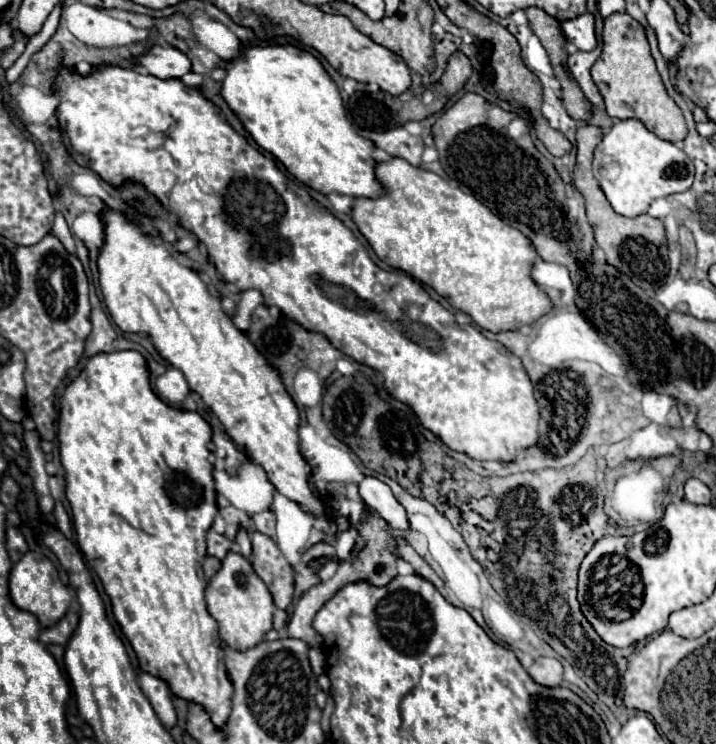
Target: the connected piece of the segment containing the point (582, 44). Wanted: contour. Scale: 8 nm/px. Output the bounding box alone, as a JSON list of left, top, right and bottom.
[561,13,597,51]

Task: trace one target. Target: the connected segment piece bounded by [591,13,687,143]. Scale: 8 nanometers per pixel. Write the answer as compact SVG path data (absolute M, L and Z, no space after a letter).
M615 13L605 19L603 51L591 67L591 77L603 95L607 115L617 119L639 119L651 133L663 141L679 143L687 137L687 125L681 109L667 95L665 85L649 53L645 29L627 13Z

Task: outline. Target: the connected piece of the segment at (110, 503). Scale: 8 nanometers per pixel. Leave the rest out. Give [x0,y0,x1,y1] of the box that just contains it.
[59,351,233,727]

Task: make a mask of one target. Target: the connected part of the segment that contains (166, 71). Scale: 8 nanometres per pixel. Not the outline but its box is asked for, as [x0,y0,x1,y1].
[135,43,191,79]

